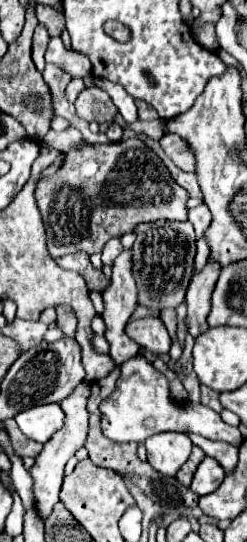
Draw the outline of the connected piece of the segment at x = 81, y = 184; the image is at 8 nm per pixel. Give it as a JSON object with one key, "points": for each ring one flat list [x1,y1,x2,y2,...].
{"points":[[130,137,130,139,122,139,120,143,88,145,64,153,68,155,68,159,64,159,62,167,54,175,44,177,36,187,38,207,44,217,44,225,48,233,50,255,66,255,76,251,100,253,108,239,122,237,124,233,132,231,138,223,158,221,158,219,186,221,186,201,188,201,186,189,182,189,170,177,160,157,150,147,146,147,140,139]]}

